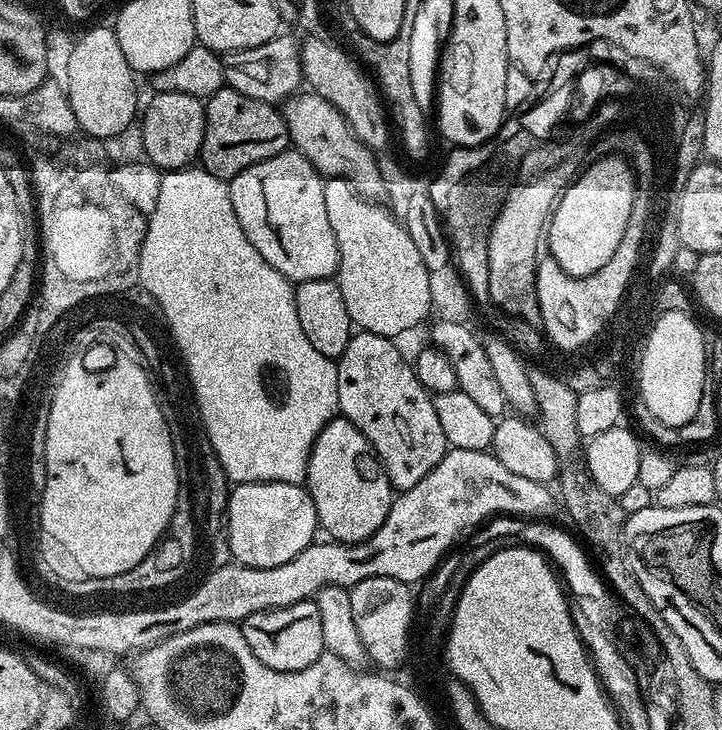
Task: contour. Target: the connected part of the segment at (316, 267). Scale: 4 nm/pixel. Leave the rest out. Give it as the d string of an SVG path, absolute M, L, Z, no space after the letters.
M289 150L274 154L274 158L266 158L242 170L234 179L227 181L227 185L230 202L234 202L234 214L238 214L242 230L246 230L246 238L250 238L254 250L258 250L258 254L262 254L262 258L266 258L274 270L293 282L314 278L331 280L335 277L340 259L334 229L330 227L330 217L326 214L324 180L301 152Z

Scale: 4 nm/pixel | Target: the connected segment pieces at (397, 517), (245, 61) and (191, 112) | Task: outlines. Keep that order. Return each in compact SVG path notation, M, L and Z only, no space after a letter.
M449 447L442 462L438 462L438 466L434 466L434 470L430 470L430 474L422 478L422 482L410 486L410 490L400 492L393 499L386 522L370 539L357 544L313 542L290 562L282 562L282 566L258 568L258 574L252 574L252 584L238 584L238 622L243 622L250 614L285 608L294 602L313 599L316 593L329 584L351 590L366 578L389 576L409 586L419 585L449 555L451 544L463 532L468 532L471 528L479 529L489 518L499 517L501 514L517 512L520 516L532 516L535 512L544 512L552 504L548 490L543 484L530 482L530 478L521 478L506 470L506 466L502 466L502 462L498 462L491 451Z
M277 34L270 42L262 42L262 46L223 53L225 85L238 90L238 94L246 94L246 98L258 98L271 105L295 96L304 79L300 44L284 35Z
M178 91L159 92L153 95L145 112L143 109L142 122L143 155L147 161L161 171L172 171L187 167L198 157L205 130L204 104L190 94L180 94Z

